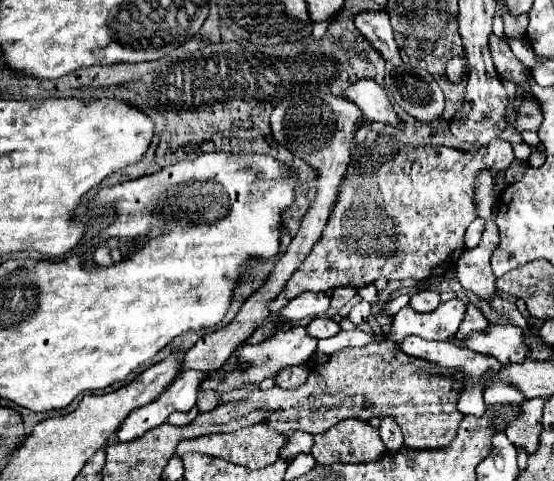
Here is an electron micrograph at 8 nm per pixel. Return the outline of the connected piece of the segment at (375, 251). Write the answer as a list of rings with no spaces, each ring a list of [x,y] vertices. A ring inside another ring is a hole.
[[[380,135],[374,141],[364,141],[360,145],[352,143],[350,151],[352,159],[342,179],[340,193],[330,213],[328,225],[306,261],[296,269],[296,273],[284,285],[282,293],[268,307],[272,315],[276,315],[288,301],[292,301],[304,291],[330,291],[346,285],[358,289],[374,283],[380,275],[388,281],[400,281],[406,277],[424,279],[430,275],[442,275],[450,267],[456,267],[458,257],[465,249],[465,232],[468,225],[476,219],[472,201],[476,173],[484,167],[490,167],[494,173],[506,171],[514,159],[512,145],[504,139],[492,141],[492,145],[480,147],[478,151],[464,153],[452,147],[416,147],[402,143],[392,135]],[[386,235],[394,237],[396,249],[386,245]]]

